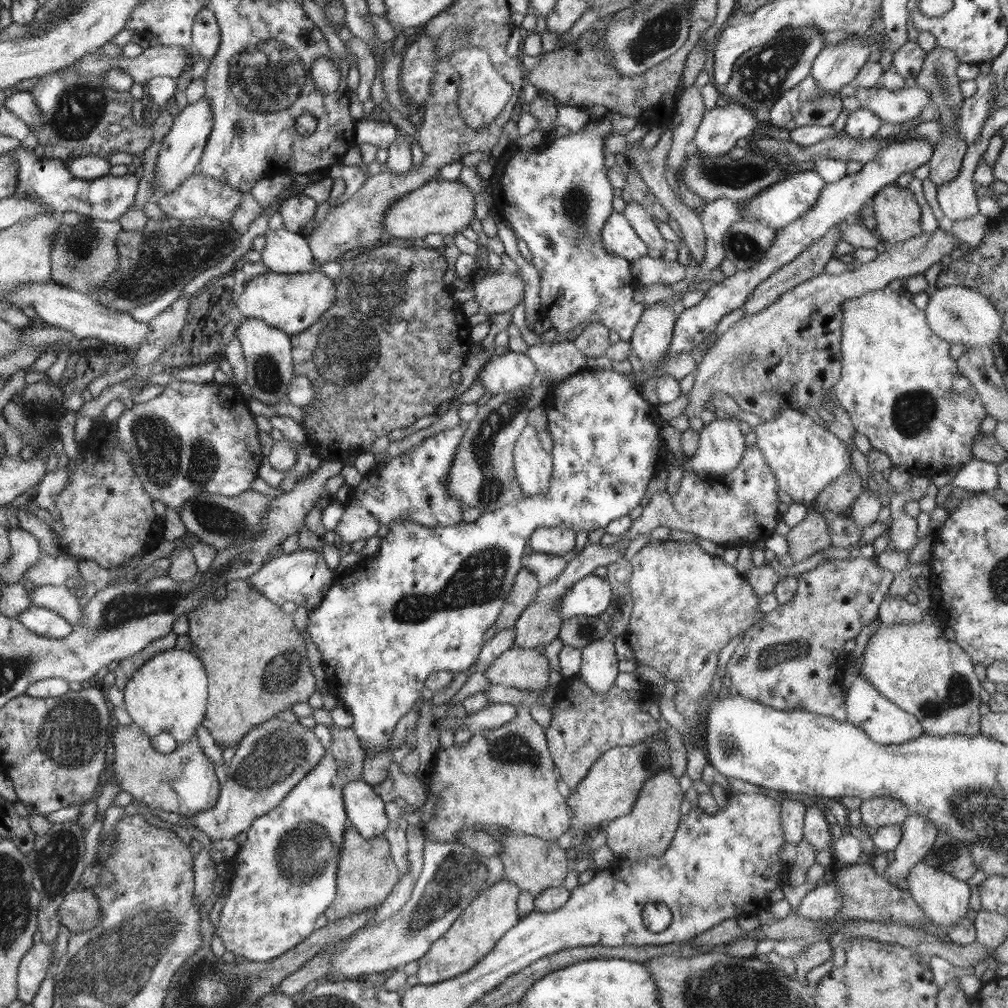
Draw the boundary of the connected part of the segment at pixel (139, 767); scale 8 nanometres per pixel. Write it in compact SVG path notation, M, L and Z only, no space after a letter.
M134 722L118 724L112 732L111 741L115 749L113 769L121 790L129 792L135 802L142 801L152 809L175 812L184 817L214 808L221 785L214 764L202 751L198 737L191 736L167 754L156 751L150 739Z

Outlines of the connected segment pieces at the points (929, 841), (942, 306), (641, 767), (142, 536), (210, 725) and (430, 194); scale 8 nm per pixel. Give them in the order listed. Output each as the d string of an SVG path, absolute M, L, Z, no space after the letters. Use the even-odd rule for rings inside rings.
M909 814L908 818L906 818L905 822L900 825L902 827L902 836L897 848L894 850L894 858L893 862L888 864L884 876L889 880L892 885L898 884L898 882L902 880L907 880L912 868L916 867L916 864L919 864L923 859L925 859L925 855L930 850L931 846L934 845L936 841L936 837L938 837L938 830L936 830L936 826L932 824L932 822L928 822L926 818L922 818L922 816L918 816L918 814Z
M960 285L936 288L924 311L928 326L942 340L951 344L980 348L980 346L991 347L993 344L998 344L998 340L1000 340L1002 324L1004 324L1002 315L996 310L996 307L992 306L986 296L974 289Z
M666 732L665 736L646 737L638 744L612 747L592 764L576 792L566 798L566 805L573 812L569 831L574 837L590 836L603 825L619 816L626 816L632 810L644 782L654 774L671 768L670 745L666 743L669 736L671 732Z
M117 420L102 422L94 427L88 439L82 442L78 448L81 453L68 462L70 482L57 496L52 508L37 508L33 502L25 505L30 515L36 516L55 532L68 554L77 559L94 560L100 566L108 568L119 566L123 562L128 563L134 555L151 549L163 538L164 532L164 522L154 513L152 498L136 476L130 464L130 456L117 440L116 422Z
M238 579L226 585L227 595L223 600L214 599L215 589L210 589L200 607L188 613L187 635L192 645L189 652L202 662L207 672L208 704L202 724L221 747L236 747L252 727L274 718L278 712L291 709L298 702L308 702L316 684L310 671L305 640L294 626L293 615L262 595L248 580ZM274 666L284 666L284 670L276 672Z
M440 177L426 181L422 186L402 194L398 202L394 202L384 216L384 231L386 237L395 236L409 241L421 242L428 234L442 234L444 237L454 237L474 218L474 192L464 185L460 179L452 181Z

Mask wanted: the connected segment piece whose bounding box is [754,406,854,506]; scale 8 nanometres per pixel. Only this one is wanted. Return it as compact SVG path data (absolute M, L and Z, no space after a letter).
M784 406L782 410L775 412L775 417L757 426L754 431L758 440L755 446L774 472L778 488L790 495L794 502L810 506L820 491L828 488L830 482L834 482L848 470L854 470L846 444L830 430L816 424L803 411Z

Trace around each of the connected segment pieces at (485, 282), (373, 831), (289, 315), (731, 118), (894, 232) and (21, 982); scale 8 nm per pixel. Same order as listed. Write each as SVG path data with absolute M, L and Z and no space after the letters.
M501 270L480 278L476 283L468 283L473 288L475 301L480 304L480 310L486 311L489 314L503 313L511 311L524 298L524 282L520 274L514 274L508 270Z
M364 780L347 782L343 786L342 798L350 824L365 840L383 836L390 826L384 810L385 802L372 790L372 785Z
M272 271L260 274L244 284L244 292L233 299L238 310L246 318L266 322L289 335L310 328L336 300L336 283L322 271L310 271L285 275Z
M731 101L724 107L716 106L714 109L706 110L692 142L692 148L697 149L704 158L718 158L720 154L728 154L740 138L751 136L754 128L759 125L755 113L738 102Z
M890 184L876 192L869 203L876 218L876 234L888 244L920 236L920 206L909 188Z
M40 941L34 943L26 952L18 968L18 995L17 999L24 1004L31 1004L40 989L40 984L45 980L48 968L51 966L52 945Z

